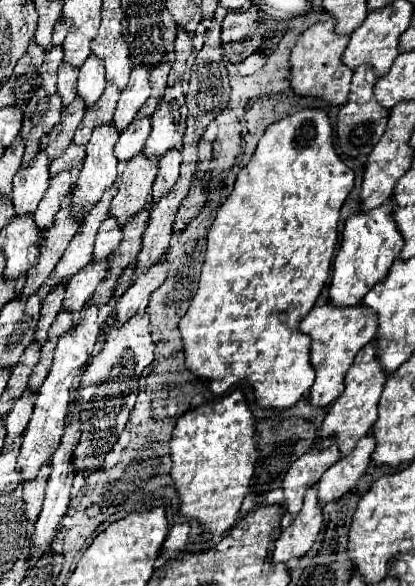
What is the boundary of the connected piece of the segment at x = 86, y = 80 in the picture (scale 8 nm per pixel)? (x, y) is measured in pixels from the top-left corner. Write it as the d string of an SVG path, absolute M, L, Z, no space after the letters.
M90 56L78 74L78 96L84 100L86 108L92 108L104 92L104 64L100 58Z

